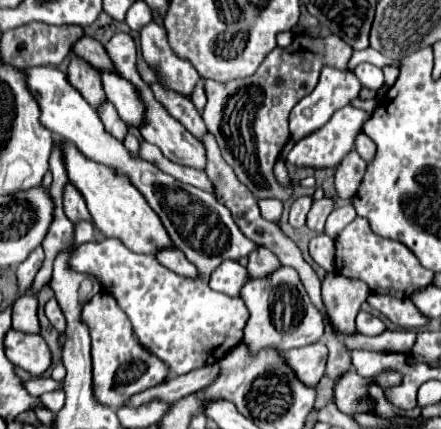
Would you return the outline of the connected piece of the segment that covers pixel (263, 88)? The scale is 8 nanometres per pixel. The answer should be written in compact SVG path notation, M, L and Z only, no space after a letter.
M297 34L287 48L275 48L253 76L231 82L205 80L205 126L215 136L223 160L235 170L237 178L255 198L277 198L287 202L293 196L293 182L283 186L273 174L273 166L290 138L290 112L301 98L313 92L325 64L347 66L351 52L351 46L335 34L327 34L319 40Z

